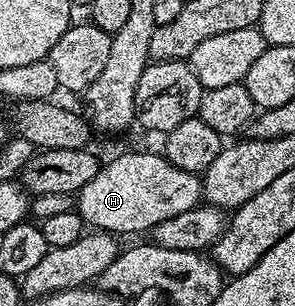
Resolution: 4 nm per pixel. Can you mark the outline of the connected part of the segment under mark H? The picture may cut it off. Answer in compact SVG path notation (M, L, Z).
M129 151L126 155L117 155L113 160L108 163L108 161L102 162L99 173L95 173L95 177L91 177L91 181L87 181L87 185L83 185L83 189L78 191L75 196L75 210L77 210L82 217L84 217L86 224L90 228L99 231L108 231L118 237L124 237L124 235L137 235L140 231L144 233L149 233L152 231L153 227L159 225L163 221L167 221L168 218L178 217L179 213L185 213L187 210L191 210L198 206L203 199L203 179L200 174L192 175L187 173L183 169L179 169L175 165L171 165L167 160L165 160L164 154L158 153L157 155L153 151Z

